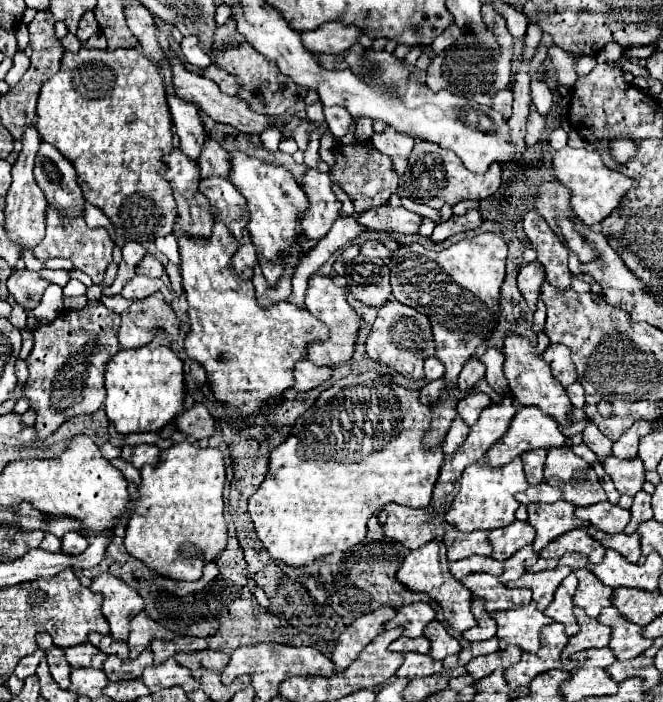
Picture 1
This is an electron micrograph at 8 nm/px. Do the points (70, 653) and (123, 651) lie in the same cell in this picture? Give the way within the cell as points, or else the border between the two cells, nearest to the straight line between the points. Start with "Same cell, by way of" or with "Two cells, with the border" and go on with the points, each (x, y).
Two cells, with the border (88, 641), (91, 642), (93, 646), (96, 646), (96, 649), (99, 649), (101, 650), (101, 652), (104, 652), (108, 655)

